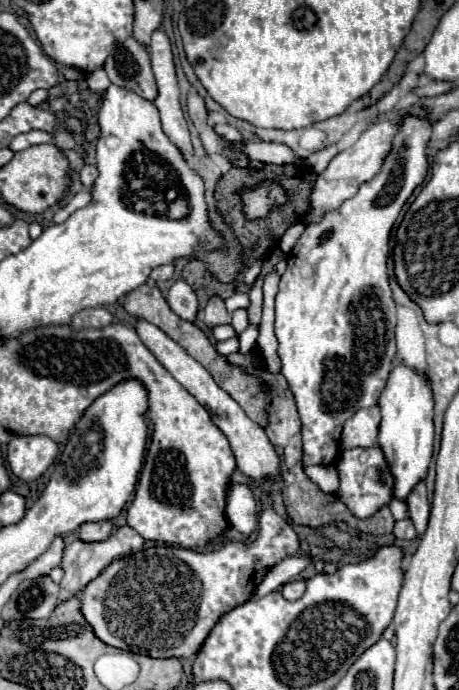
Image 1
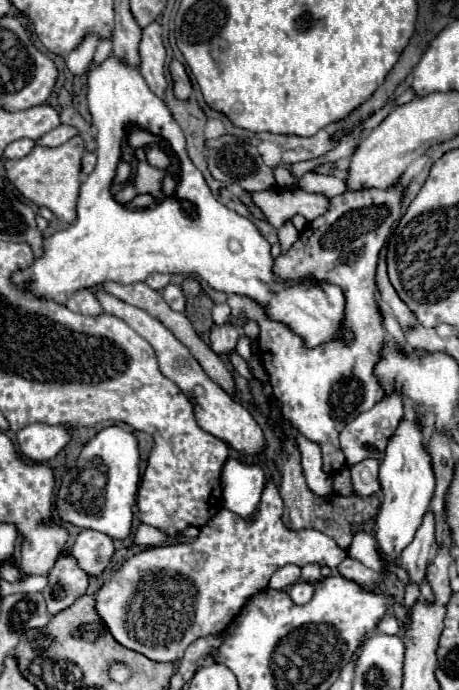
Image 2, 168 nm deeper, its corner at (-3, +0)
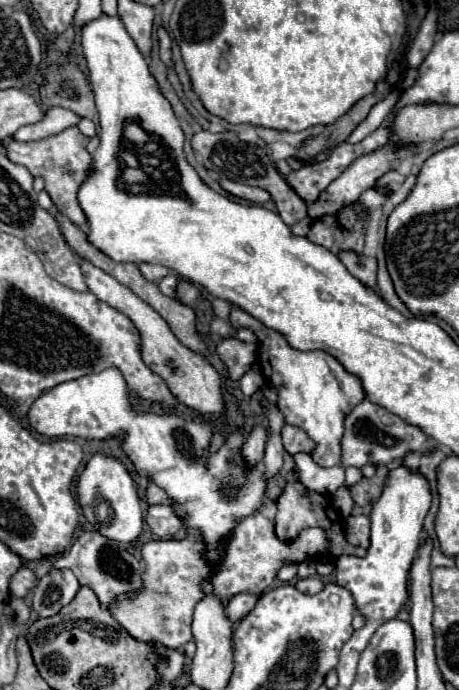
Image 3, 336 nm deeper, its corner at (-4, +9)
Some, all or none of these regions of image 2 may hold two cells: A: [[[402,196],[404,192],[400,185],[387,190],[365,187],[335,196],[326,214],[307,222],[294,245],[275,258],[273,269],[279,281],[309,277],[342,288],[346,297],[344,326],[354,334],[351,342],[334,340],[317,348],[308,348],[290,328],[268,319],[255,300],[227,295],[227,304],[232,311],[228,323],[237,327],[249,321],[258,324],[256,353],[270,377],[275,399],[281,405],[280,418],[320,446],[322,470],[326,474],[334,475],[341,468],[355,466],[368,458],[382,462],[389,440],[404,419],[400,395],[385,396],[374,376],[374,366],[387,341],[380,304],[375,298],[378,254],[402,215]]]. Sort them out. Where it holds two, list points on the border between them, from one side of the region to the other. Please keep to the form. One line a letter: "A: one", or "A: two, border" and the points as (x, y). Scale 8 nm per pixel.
A: two, border (385, 397), (354, 417), (339, 432), (339, 448), (345, 459), (345, 465)

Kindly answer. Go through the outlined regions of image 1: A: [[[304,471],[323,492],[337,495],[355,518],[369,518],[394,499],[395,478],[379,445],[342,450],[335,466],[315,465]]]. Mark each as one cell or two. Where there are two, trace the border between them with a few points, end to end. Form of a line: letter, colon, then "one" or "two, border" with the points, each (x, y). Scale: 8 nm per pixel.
A: two, border (335, 466), (339, 478), (339, 487), (336, 494)

